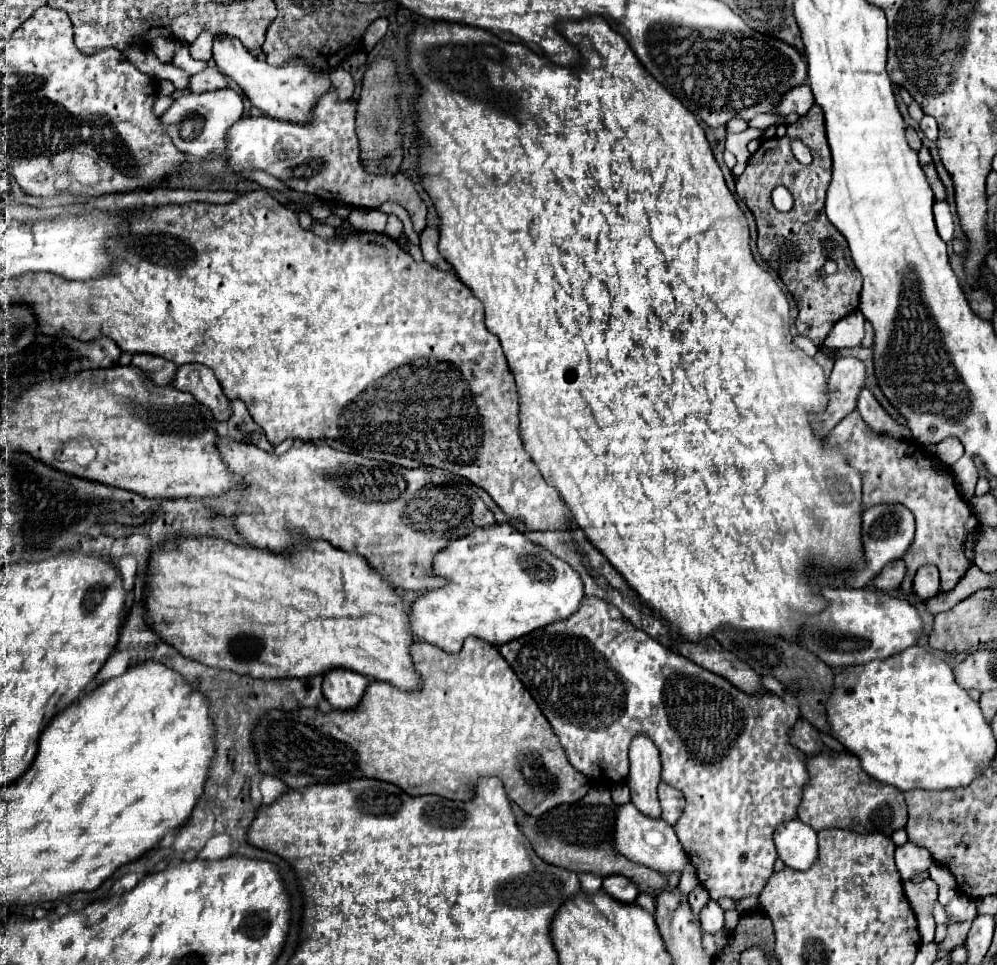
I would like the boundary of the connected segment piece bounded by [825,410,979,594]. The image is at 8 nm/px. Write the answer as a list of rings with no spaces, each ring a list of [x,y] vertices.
[[[853,410],[829,432],[825,444],[829,448],[837,446],[845,460],[859,470],[863,480],[863,508],[877,504],[903,504],[913,512],[917,520],[917,532],[913,546],[909,546],[903,558],[907,572],[905,582],[901,582],[901,590],[905,594],[913,594],[913,576],[923,564],[935,564],[939,568],[939,592],[953,590],[965,572],[975,564],[973,546],[977,544],[979,530],[977,516],[957,490],[953,474],[945,470],[937,456],[927,454],[925,446],[921,446],[917,440],[907,442],[887,434],[869,432],[857,410]]]

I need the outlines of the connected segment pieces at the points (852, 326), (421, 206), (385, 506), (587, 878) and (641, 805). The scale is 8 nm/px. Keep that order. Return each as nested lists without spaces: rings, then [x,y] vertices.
[[[859,310],[849,314],[847,318],[841,318],[841,322],[837,322],[833,326],[831,334],[827,334],[823,346],[831,348],[831,350],[859,346],[863,340],[863,324],[865,324],[865,318]]]
[[[335,88],[329,94],[321,96],[315,108],[313,122],[309,124],[293,124],[279,122],[269,116],[251,116],[241,118],[229,132],[229,158],[207,156],[203,164],[207,174],[219,176],[223,168],[229,172],[241,174],[245,168],[253,166],[265,170],[287,184],[287,188],[295,192],[313,194],[321,200],[333,200],[335,204],[349,204],[353,208],[379,208],[383,202],[393,200],[401,204],[413,222],[417,234],[421,234],[427,226],[427,206],[419,198],[413,188],[413,182],[405,172],[397,172],[395,176],[389,172],[367,174],[359,162],[359,142],[355,134],[355,102],[339,102]]]
[[[217,436],[217,448],[225,466],[247,482],[243,496],[235,512],[235,530],[251,546],[287,552],[291,544],[305,538],[323,538],[335,548],[345,552],[361,554],[371,568],[375,568],[387,582],[397,590],[433,590],[445,584],[443,578],[431,574],[433,554],[445,548],[451,540],[465,536],[477,526],[493,526],[495,518],[485,502],[477,496],[477,488],[463,476],[443,472],[443,470],[411,470],[383,460],[371,460],[357,454],[341,452],[329,444],[297,442],[291,450],[277,456],[265,452],[253,444],[231,442],[229,438]]]
[[[579,874],[579,882],[581,882],[581,888],[587,892],[587,894],[593,894],[599,888],[601,884],[601,876],[599,874]]]
[[[643,734],[633,738],[629,750],[631,770],[627,776],[627,786],[631,790],[631,802],[641,814],[651,818],[661,818],[661,808],[657,800],[657,786],[661,782],[661,762],[657,746]]]

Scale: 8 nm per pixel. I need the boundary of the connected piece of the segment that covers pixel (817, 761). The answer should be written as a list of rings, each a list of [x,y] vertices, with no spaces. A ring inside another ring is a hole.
[[[825,748],[825,750],[821,750],[821,754],[807,756],[807,774],[809,774],[809,782],[803,786],[803,798],[797,808],[797,818],[803,820],[805,824],[813,826],[813,830],[823,830],[823,828],[835,826],[835,828],[849,828],[855,832],[881,832],[885,836],[891,836],[895,830],[905,828],[907,804],[905,804],[903,792],[869,778],[861,770],[859,760],[853,754],[849,754],[845,750],[835,752],[831,748]]]

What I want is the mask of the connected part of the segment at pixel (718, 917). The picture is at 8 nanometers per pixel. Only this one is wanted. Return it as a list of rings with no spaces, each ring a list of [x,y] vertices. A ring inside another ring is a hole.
[[[709,900],[707,906],[699,912],[699,918],[701,918],[701,924],[703,924],[703,930],[705,932],[719,932],[723,930],[723,910],[719,908],[717,902]]]

